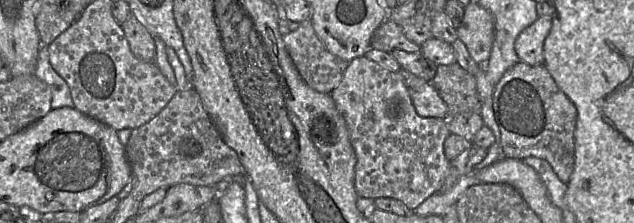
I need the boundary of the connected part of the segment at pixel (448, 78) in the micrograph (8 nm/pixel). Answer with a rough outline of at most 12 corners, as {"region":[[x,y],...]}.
{"region":[[459,63],[437,66],[431,81],[448,118],[480,112],[475,77]]}

